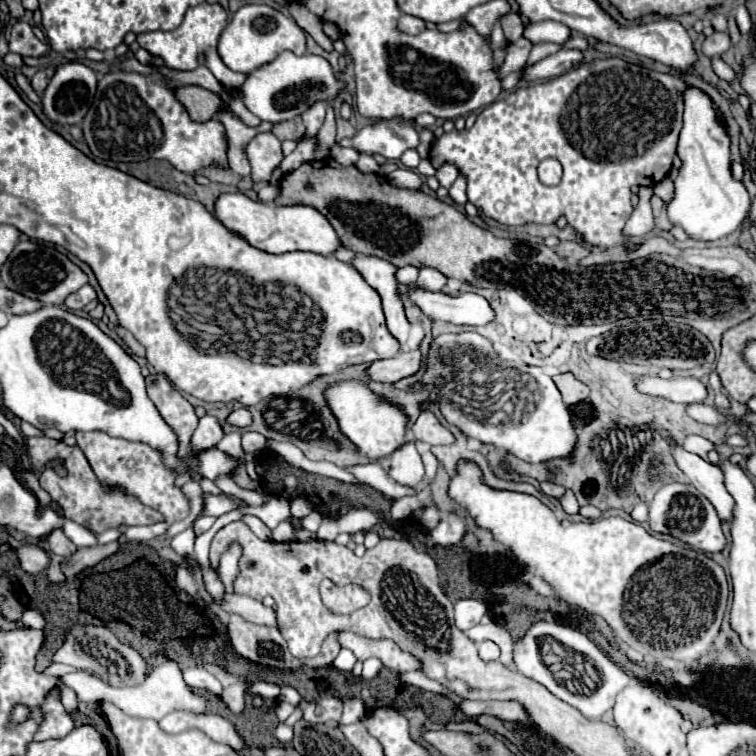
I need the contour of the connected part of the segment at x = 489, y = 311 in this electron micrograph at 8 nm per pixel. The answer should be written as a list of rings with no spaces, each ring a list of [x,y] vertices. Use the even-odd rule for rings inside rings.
[[[412,283],[404,285],[402,299],[410,299],[430,319],[442,319],[454,325],[486,325],[496,319],[492,305],[478,293],[448,295],[444,291],[430,291]]]

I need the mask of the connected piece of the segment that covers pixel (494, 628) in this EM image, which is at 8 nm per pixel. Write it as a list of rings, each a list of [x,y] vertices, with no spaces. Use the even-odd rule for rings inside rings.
[[[482,623],[482,625],[474,627],[474,629],[470,629],[470,637],[474,641],[478,641],[478,643],[480,641],[494,641],[504,655],[510,655],[510,651],[512,651],[510,633],[508,633],[506,627],[502,627],[498,623]]]

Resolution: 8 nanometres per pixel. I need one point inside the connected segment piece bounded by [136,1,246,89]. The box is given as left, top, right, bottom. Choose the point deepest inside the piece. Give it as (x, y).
(198, 35)

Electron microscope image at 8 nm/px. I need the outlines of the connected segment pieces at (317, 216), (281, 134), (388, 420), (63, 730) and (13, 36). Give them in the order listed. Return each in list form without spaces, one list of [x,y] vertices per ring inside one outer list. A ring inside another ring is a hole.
[[[242,193],[220,195],[214,209],[216,217],[236,235],[242,235],[250,245],[266,253],[288,253],[288,251],[310,251],[320,255],[332,255],[342,247],[330,221],[310,205],[286,205],[276,207],[274,203],[252,201]]]
[[[290,119],[290,121],[284,121],[280,123],[274,131],[272,131],[278,139],[292,139],[292,141],[298,141],[304,133],[306,133],[306,127],[302,123],[302,119]]]
[[[360,381],[334,383],[326,391],[326,399],[340,423],[342,433],[350,437],[350,441],[360,449],[360,453],[372,459],[382,459],[382,457],[388,457],[396,447],[404,443],[404,427],[406,427],[404,413],[392,403],[374,395],[364,383]]]
[[[56,689],[46,697],[44,703],[44,723],[38,729],[38,733],[34,735],[36,743],[48,741],[48,739],[64,739],[72,729],[74,729],[74,721],[72,717],[66,713],[66,709],[60,703],[60,697],[56,693]]]
[[[16,23],[10,31],[10,51],[18,55],[30,57],[44,57],[48,53],[48,45],[42,43],[28,23]]]

